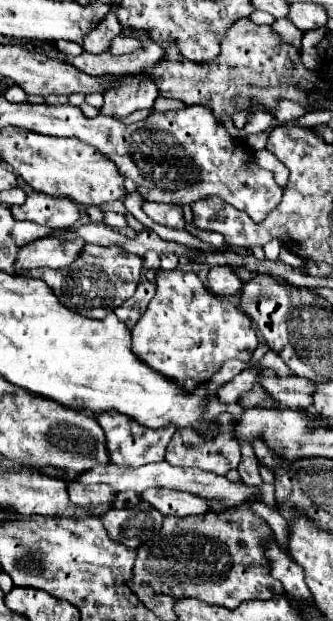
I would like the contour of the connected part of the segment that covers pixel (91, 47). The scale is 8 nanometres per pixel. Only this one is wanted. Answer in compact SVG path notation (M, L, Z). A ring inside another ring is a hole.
M109 16L107 20L103 20L103 24L99 24L99 28L95 28L95 32L89 32L83 38L83 50L89 54L109 52L111 42L117 34L121 34L119 22L115 20L115 16Z

